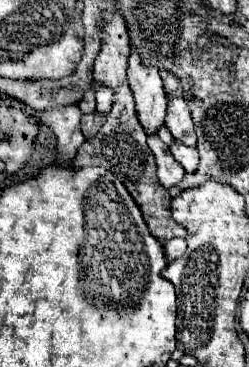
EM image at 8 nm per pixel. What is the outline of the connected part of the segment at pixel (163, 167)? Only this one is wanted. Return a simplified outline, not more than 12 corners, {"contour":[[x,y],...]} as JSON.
{"contour":[[155,133],[147,145],[157,161],[159,183],[167,189],[185,175],[169,147]]}

